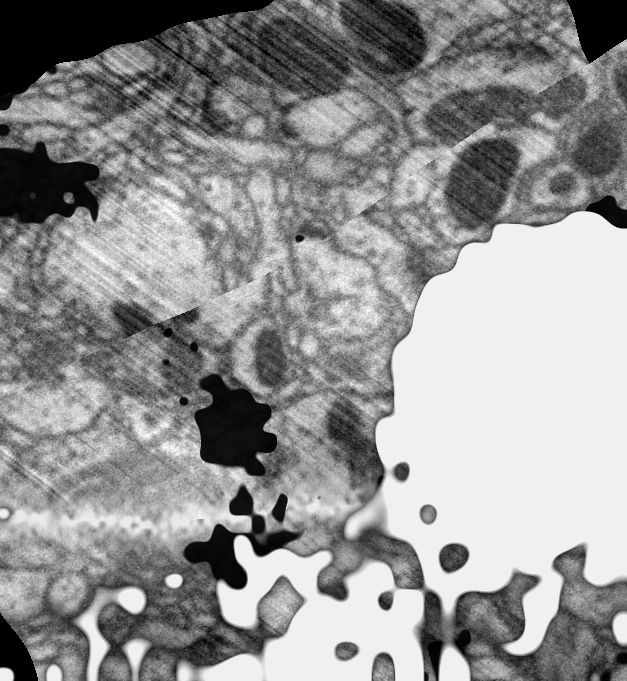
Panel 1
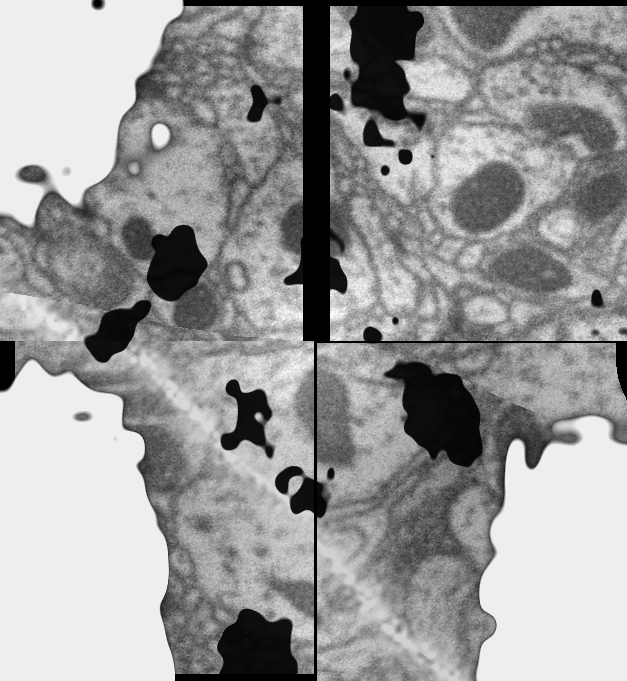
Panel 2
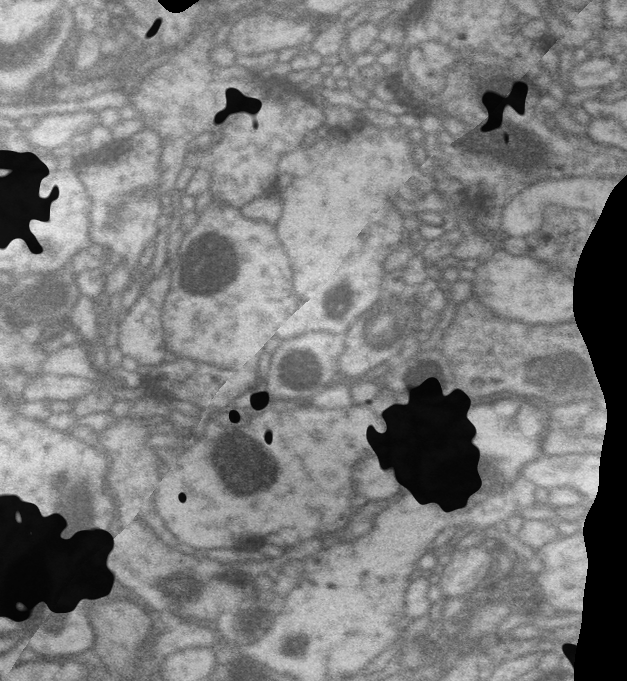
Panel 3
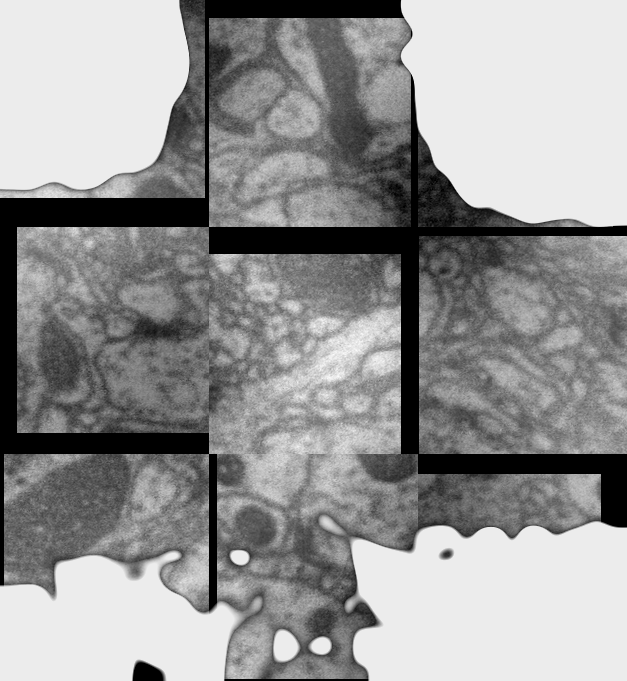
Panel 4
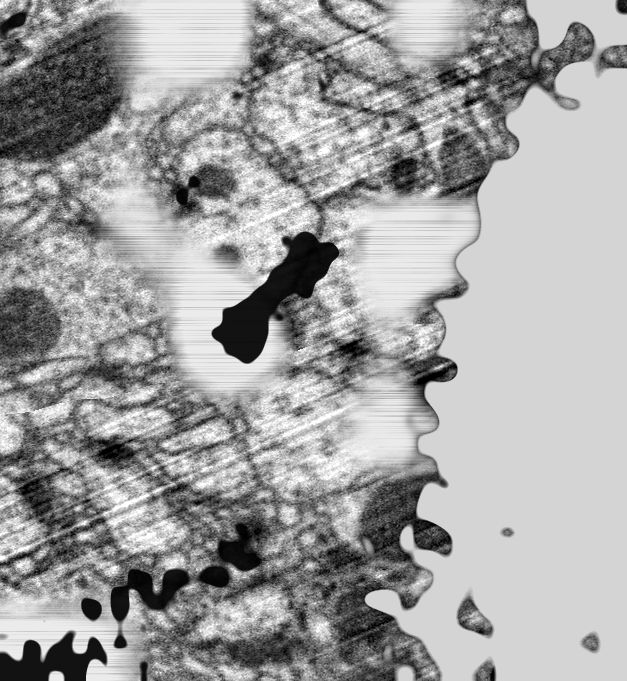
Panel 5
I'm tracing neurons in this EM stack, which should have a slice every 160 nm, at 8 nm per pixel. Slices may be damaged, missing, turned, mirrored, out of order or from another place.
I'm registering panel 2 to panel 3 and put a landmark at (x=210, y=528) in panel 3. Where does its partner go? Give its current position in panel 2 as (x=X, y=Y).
(x=360, y=472)

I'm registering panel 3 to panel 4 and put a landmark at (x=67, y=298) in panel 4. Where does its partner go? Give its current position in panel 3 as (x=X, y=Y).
(x=105, y=133)

